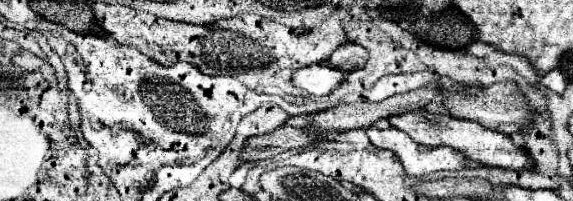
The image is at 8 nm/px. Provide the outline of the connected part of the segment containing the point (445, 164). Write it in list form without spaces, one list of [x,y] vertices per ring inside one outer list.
[[[367,128],[367,136],[373,146],[395,152],[409,176],[427,176],[439,170],[463,170],[467,168],[467,158],[453,148],[427,148],[413,142],[409,134],[397,128]]]

